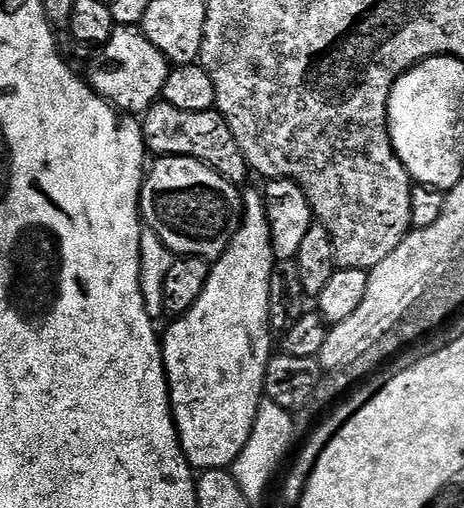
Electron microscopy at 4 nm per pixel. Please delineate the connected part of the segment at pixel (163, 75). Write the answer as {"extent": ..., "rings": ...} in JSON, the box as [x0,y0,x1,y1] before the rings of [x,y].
{"extent":[85,25,172,115],"rings":[[[133,25],[115,28],[108,43],[95,53],[98,54],[91,59],[85,76],[90,86],[115,109],[127,115],[141,115],[161,98],[172,66],[166,56],[142,34],[141,28]]]}

